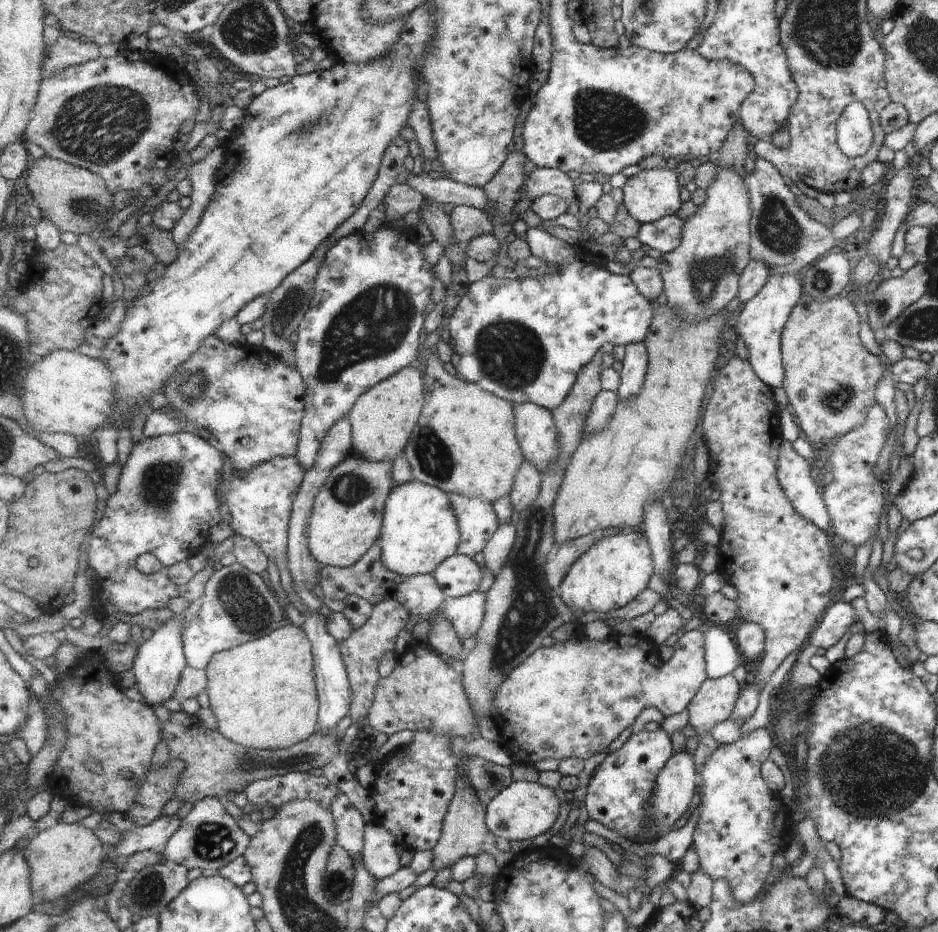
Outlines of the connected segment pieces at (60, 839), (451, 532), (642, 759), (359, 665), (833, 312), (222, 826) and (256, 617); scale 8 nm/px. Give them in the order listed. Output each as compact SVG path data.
M77 822L57 823L53 827L31 835L31 842L24 850L31 869L32 892L38 903L59 900L73 892L79 884L100 874L105 860L102 840L94 831Z
M413 478L395 486L386 502L380 540L382 559L393 573L405 578L430 575L444 561L458 554L462 530L451 497L443 489Z
M660 727L652 732L639 731L629 738L620 749L607 755L593 772L584 800L589 818L620 832L632 842L653 841L653 833L646 820L646 806L654 793L659 773L674 754L671 738Z
M388 598L375 605L375 611L365 626L355 629L347 640L338 641L352 688L352 703L348 716L353 723L361 722L363 718L368 718L370 715L370 708L376 699L377 684L381 679L379 670L377 670L379 662L383 660L385 654L394 653L395 640L397 640L399 632L407 626L409 615L410 612L399 601Z
M844 295L833 297L832 299L827 299L826 301L819 301L817 303L817 310L813 308L807 308L809 304L797 304L793 306L791 312L788 314L787 320L784 322L783 328L781 329L780 334L780 359L782 362L783 369L783 380L781 381L781 390L785 392L788 400L788 409L791 411L791 414L795 420L795 424L798 427L800 434L814 447L825 447L829 443L833 443L836 439L841 438L843 435L846 435L848 432L853 431L857 427L860 427L866 419L866 415L870 408L876 404L873 397L873 392L877 382L881 380L881 376L885 374L885 370L890 372L890 366L893 363L889 361L881 360L880 357L869 353L861 341L859 341L859 315L857 311L853 308L847 298Z
M215 797L200 800L193 805L189 814L182 819L179 830L161 849L165 861L185 865L188 869L212 868L220 871L236 858L244 856L252 838L233 820Z
M239 562L214 571L205 584L199 607L197 618L184 632L184 651L189 665L202 671L218 653L266 637L286 625L281 601L260 575Z

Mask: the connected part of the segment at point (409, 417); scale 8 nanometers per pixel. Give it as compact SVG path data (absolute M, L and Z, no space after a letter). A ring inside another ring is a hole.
M405 367L382 383L370 388L348 416L352 426L354 452L370 461L393 461L405 454L414 428L418 426L426 404L423 374L415 367Z

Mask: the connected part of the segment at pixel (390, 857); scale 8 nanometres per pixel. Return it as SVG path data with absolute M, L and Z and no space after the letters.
M376 822L365 824L361 858L377 881L393 876L403 868L401 852L400 843L390 830Z

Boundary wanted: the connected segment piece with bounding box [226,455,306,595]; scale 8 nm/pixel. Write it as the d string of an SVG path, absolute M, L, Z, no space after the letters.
M278 457L269 463L254 467L249 475L239 477L232 472L227 506L232 514L231 527L234 533L251 537L266 552L266 555L276 562L283 588L292 595L294 586L288 569L288 539L290 538L290 520L294 510L294 502L302 490L306 478L306 468L300 458Z

